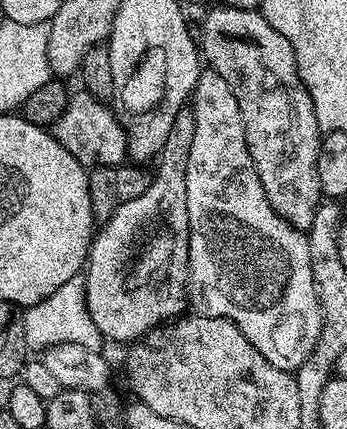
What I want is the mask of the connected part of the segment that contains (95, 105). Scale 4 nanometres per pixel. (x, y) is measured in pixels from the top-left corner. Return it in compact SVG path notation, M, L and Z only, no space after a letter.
M73 92L66 103L66 111L57 119L54 126L54 136L78 163L85 167L102 165L123 165L128 157L128 133L122 123L116 118L115 112L108 109L101 98L90 92Z

